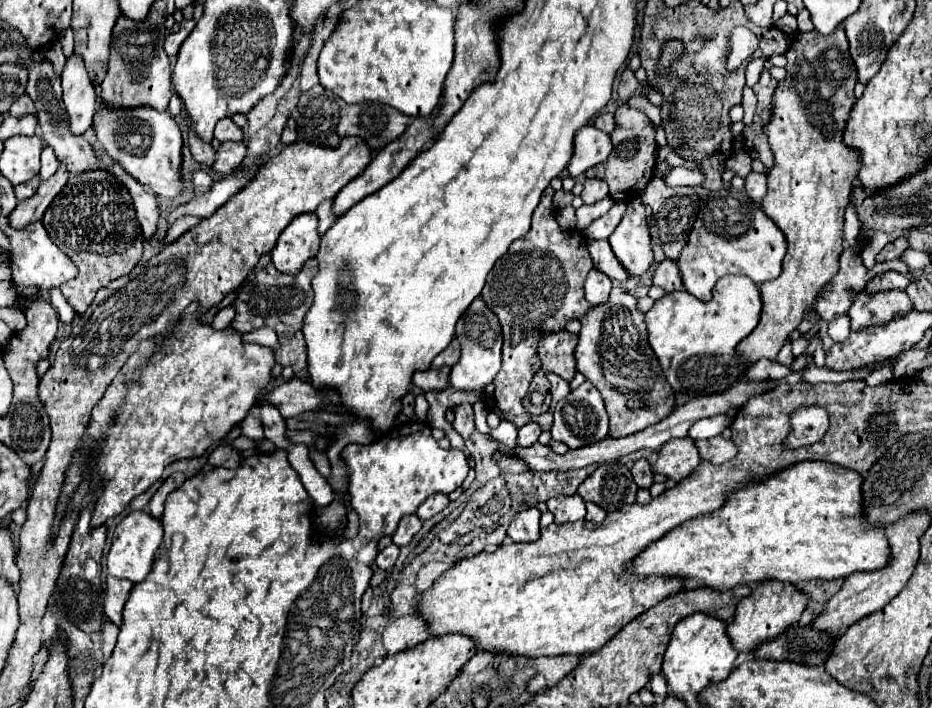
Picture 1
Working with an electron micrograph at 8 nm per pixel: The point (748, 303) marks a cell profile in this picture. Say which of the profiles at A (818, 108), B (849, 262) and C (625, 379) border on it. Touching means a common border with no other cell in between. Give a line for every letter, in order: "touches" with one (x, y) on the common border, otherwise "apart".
A: touches (753, 328)
B: apart
C: touches (656, 357)

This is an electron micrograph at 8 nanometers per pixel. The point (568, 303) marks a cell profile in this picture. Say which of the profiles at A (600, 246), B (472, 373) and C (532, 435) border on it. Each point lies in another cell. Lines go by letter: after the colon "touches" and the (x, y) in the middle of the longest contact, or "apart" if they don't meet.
A: touches (589, 254)
B: touches (501, 331)
C: touches (534, 422)

